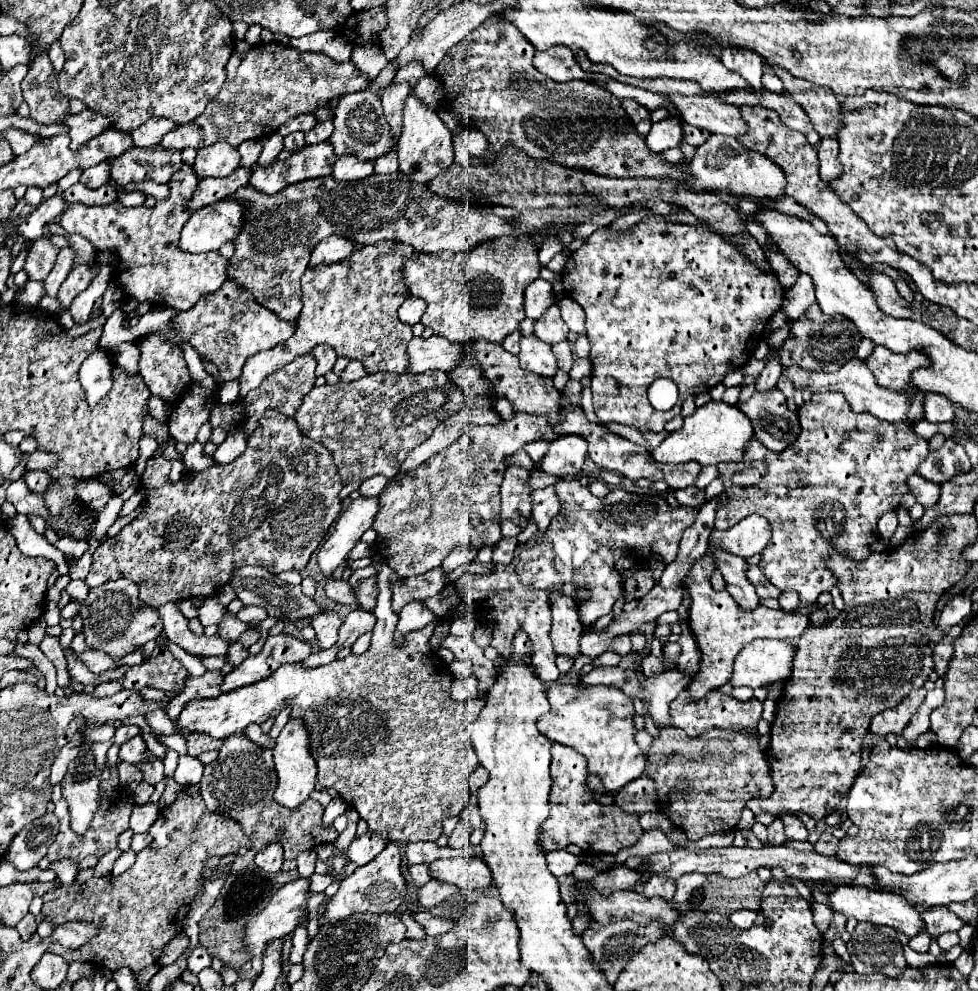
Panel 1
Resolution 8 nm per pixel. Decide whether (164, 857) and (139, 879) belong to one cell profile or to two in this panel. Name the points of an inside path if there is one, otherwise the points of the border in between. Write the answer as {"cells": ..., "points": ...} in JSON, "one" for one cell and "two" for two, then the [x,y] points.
{"cells":"one","points":[[152,867]]}

